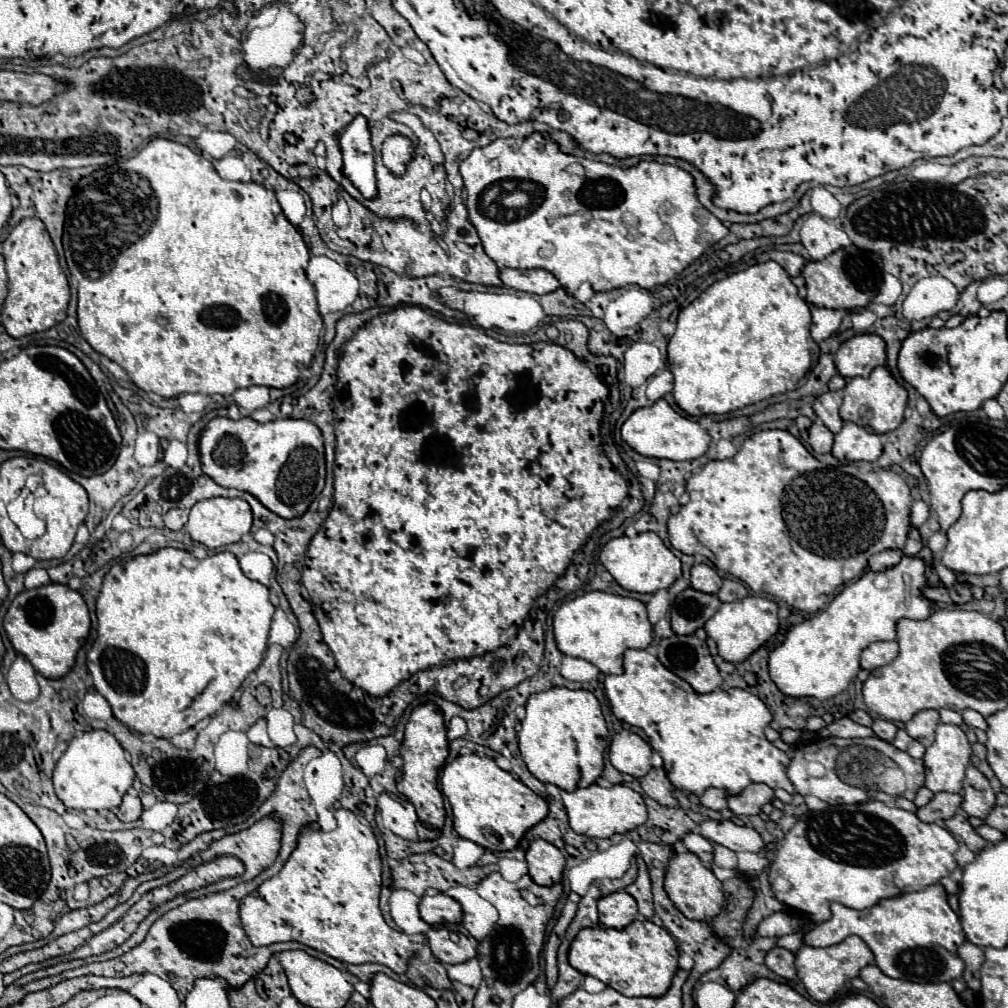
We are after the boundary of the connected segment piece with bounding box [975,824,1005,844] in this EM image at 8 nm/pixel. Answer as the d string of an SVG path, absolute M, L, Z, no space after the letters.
M986 824L979 826L975 830L978 832L978 834L980 834L980 836L982 836L982 838L992 844L998 843L1005 839L1004 833Z

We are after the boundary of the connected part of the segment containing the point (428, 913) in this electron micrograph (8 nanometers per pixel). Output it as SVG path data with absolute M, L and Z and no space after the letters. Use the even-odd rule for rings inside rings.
M434 892L434 894L422 896L420 916L430 926L448 924L448 922L452 922L452 924L462 922L460 904L454 898L450 898L448 894L444 894L444 892Z

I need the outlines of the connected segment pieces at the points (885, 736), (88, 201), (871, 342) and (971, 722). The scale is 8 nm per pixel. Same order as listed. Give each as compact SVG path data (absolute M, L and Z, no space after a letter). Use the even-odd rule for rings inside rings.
M882 718L872 724L872 730L874 730L874 734L876 734L878 738L882 738L882 740L886 740L886 742L892 742L894 736L896 736L896 732L898 732L898 728L896 728L890 720L882 720Z
M154 138L134 158L100 168L90 176L84 176L74 186L74 194L68 202L64 224L64 250L68 270L78 280L78 326L81 335L96 352L120 364L128 372L132 382L144 392L156 392L164 398L176 398L178 394L186 392L228 396L238 388L250 386L288 388L300 378L300 370L310 364L318 348L320 330L324 324L318 312L314 286L304 274L310 254L302 236L282 214L276 194L256 182L232 182L220 178L210 160L192 152L184 144ZM234 288L242 288L242 294L234 294ZM222 292L230 296L230 304L226 302L226 296L222 296Z
M858 334L846 340L834 354L836 370L842 378L868 376L874 368L884 366L886 344L876 334Z
M964 710L964 712L962 712L962 718L964 718L964 722L966 722L970 728L980 728L980 730L986 730L986 728L988 728L984 716L982 716L980 712L976 712L976 710Z

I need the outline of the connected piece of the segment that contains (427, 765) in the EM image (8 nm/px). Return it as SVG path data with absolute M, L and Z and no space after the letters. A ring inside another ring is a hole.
M422 704L412 712L406 724L406 734L404 734L404 742L400 748L400 756L404 764L400 768L398 790L414 804L422 826L440 830L440 826L444 824L446 812L444 812L444 800L436 782L438 782L438 770L440 766L444 766L448 758L448 740L446 740L446 726L444 726L442 710L436 704Z

